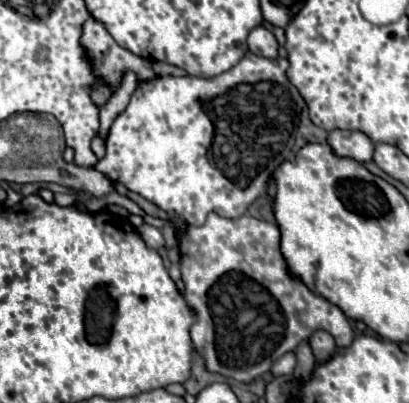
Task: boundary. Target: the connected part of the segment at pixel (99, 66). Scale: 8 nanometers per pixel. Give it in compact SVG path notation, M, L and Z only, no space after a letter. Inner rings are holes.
M89 18L87 24L83 26L81 44L89 52L95 72L101 78L105 78L105 82L109 82L111 86L119 86L121 76L127 70L141 74L141 80L151 80L155 76L151 62L121 48L113 40L113 36L103 28L103 24L99 24L93 18Z

